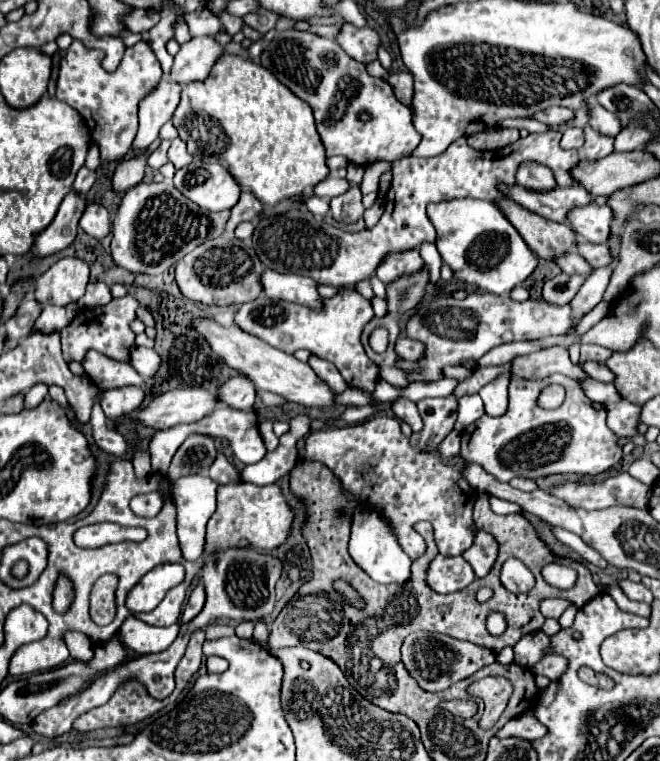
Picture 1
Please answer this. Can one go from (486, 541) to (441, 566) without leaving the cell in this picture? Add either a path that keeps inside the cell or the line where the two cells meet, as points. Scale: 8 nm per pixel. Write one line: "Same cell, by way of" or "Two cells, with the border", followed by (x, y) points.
Two cells, with the border (462, 555), (463, 558), (470, 564), (470, 567), (475, 571), (476, 579)

